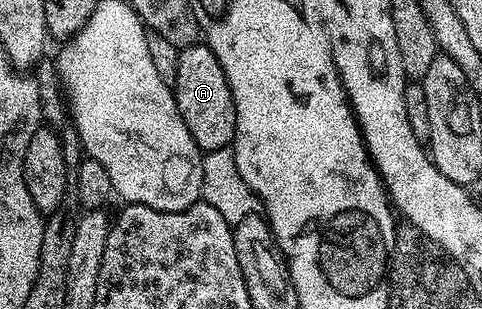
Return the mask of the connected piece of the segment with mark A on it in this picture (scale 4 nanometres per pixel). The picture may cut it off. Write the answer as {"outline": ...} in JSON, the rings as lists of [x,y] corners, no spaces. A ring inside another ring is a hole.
{"outline":[[[207,44],[186,46],[177,56],[177,75],[172,86],[177,111],[191,132],[191,140],[203,152],[224,150],[233,141],[235,132],[235,104],[227,76],[211,48]]]}

